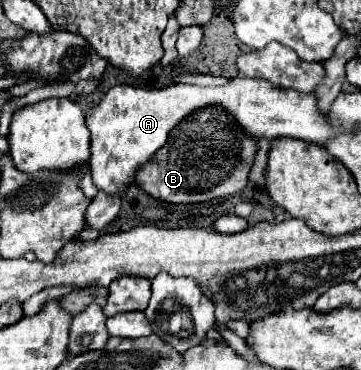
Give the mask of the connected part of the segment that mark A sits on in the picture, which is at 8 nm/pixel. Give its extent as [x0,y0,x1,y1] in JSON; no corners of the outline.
[86,77,332,195]

